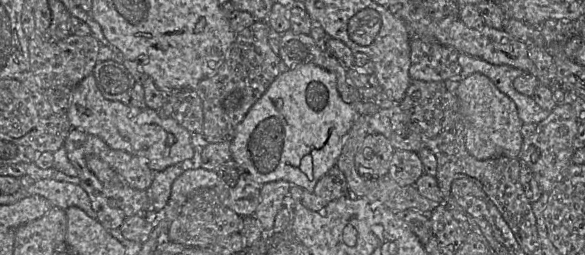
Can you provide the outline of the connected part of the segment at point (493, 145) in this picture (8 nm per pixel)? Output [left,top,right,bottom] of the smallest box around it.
[457,72,524,158]

